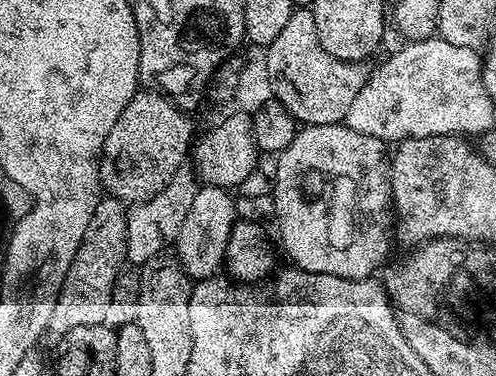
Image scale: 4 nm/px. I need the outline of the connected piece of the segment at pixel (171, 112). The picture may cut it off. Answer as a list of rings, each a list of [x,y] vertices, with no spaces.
[[[140,89],[110,129],[100,158],[101,188],[128,205],[149,201],[187,162],[194,129],[185,110],[156,90]]]

